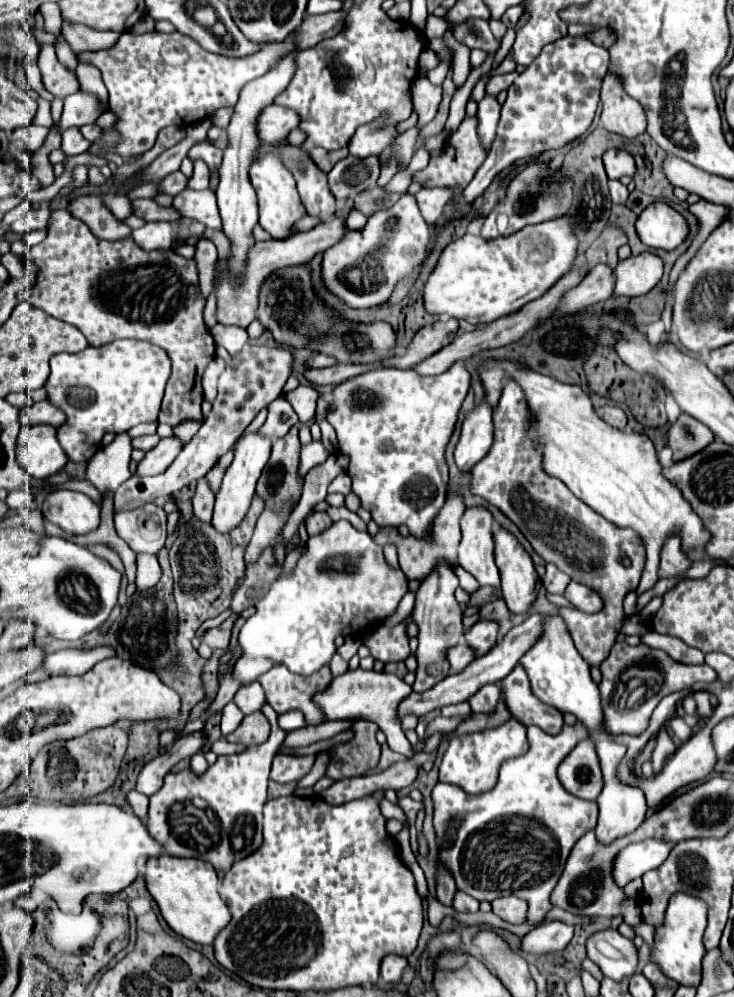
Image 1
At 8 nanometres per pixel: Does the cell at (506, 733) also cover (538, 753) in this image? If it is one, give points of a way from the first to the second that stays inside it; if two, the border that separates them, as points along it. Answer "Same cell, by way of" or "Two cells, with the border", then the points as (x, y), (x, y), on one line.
Two cells, with the border (493, 789), (498, 782), (500, 767), (503, 765), (503, 762), (510, 760), (512, 757), (523, 756), (523, 754), (529, 751), (526, 727)

